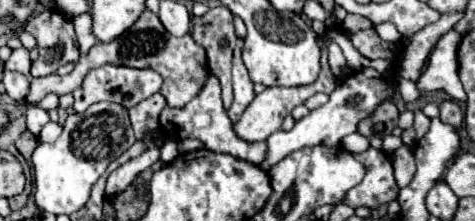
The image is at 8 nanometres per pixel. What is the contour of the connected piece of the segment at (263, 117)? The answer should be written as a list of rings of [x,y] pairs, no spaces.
[[[322,52],[322,66],[324,66],[324,70],[320,72],[320,76],[318,76],[318,80],[314,84],[296,86],[296,88],[280,88],[280,86],[274,86],[274,88],[266,88],[262,94],[256,94],[256,98],[246,108],[246,112],[242,114],[242,118],[238,122],[234,122],[234,132],[242,140],[246,140],[246,142],[264,142],[272,132],[276,132],[276,130],[282,128],[282,122],[284,122],[286,114],[290,114],[298,104],[304,104],[316,92],[330,94],[336,88],[338,82],[336,82],[336,78],[334,78],[334,74],[332,74],[332,70],[328,66],[326,52]]]

